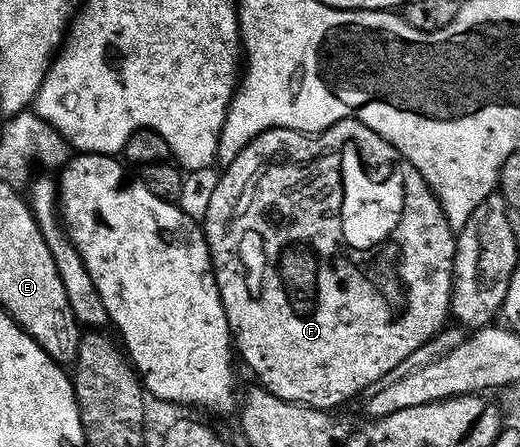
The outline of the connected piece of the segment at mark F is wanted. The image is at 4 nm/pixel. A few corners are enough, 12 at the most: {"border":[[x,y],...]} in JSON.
{"border":[[354,118],[205,233],[242,361],[331,412],[432,345],[457,234]]}

